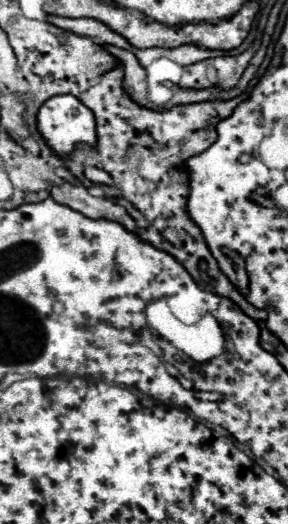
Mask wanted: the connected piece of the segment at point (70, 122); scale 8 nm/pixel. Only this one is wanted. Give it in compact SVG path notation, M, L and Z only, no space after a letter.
M70 94L52 96L42 104L38 130L60 156L68 156L76 144L96 144L94 114Z

